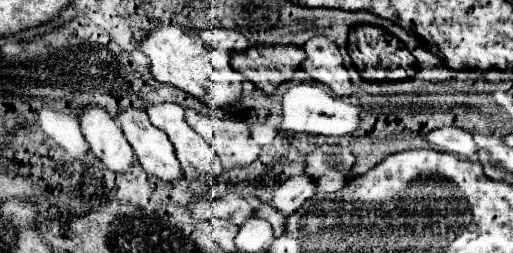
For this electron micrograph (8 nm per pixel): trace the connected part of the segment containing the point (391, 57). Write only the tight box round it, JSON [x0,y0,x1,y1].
[349,25,417,81]

